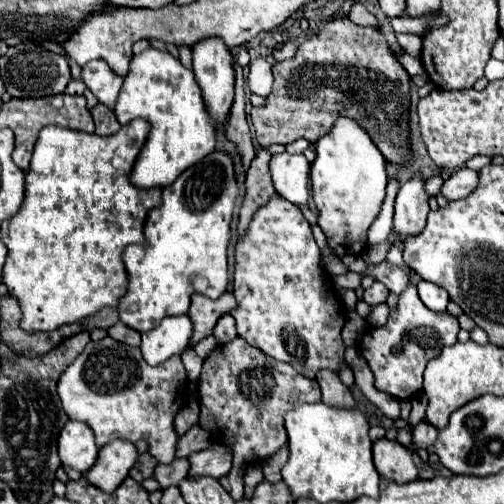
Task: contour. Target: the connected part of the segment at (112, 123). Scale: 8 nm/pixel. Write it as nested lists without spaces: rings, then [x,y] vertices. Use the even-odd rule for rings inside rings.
[[[97,104],[91,110],[91,114],[93,114],[93,120],[95,120],[95,134],[99,134],[99,136],[111,136],[121,128],[121,124],[115,120],[113,110],[103,106],[103,104]]]

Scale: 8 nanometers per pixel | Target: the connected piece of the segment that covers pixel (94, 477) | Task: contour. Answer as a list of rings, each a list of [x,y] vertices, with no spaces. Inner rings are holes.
[[[113,440],[111,444],[105,444],[99,448],[97,462],[91,470],[85,472],[85,478],[99,486],[99,490],[113,492],[129,474],[137,460],[137,450],[127,440]]]

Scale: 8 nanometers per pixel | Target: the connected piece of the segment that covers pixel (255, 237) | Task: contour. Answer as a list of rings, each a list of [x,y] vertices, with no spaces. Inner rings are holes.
[[[271,198],[253,216],[245,238],[235,246],[235,272],[233,272],[233,296],[237,308],[231,316],[237,320],[237,334],[263,354],[291,364],[299,374],[315,378],[319,370],[339,372],[345,364],[345,344],[341,340],[341,328],[345,324],[345,310],[333,290],[331,278],[319,266],[321,250],[313,238],[311,226],[301,210],[285,198]]]

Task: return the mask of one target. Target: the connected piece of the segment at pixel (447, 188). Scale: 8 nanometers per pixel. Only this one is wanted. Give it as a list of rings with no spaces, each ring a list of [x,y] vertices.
[[[461,168],[457,172],[453,172],[441,186],[441,196],[445,196],[447,200],[459,200],[469,196],[475,186],[479,182],[479,172],[469,170],[469,168]]]

